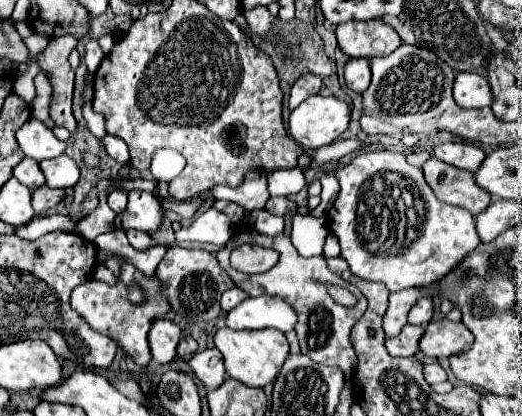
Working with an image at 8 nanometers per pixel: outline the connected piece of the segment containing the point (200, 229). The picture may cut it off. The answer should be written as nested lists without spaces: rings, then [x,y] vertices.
[[[208,208],[202,216],[196,216],[188,228],[175,232],[175,238],[178,242],[196,240],[196,242],[210,242],[222,246],[222,242],[228,242],[232,238],[232,234],[234,234],[234,224],[230,222],[230,218],[214,208]]]

